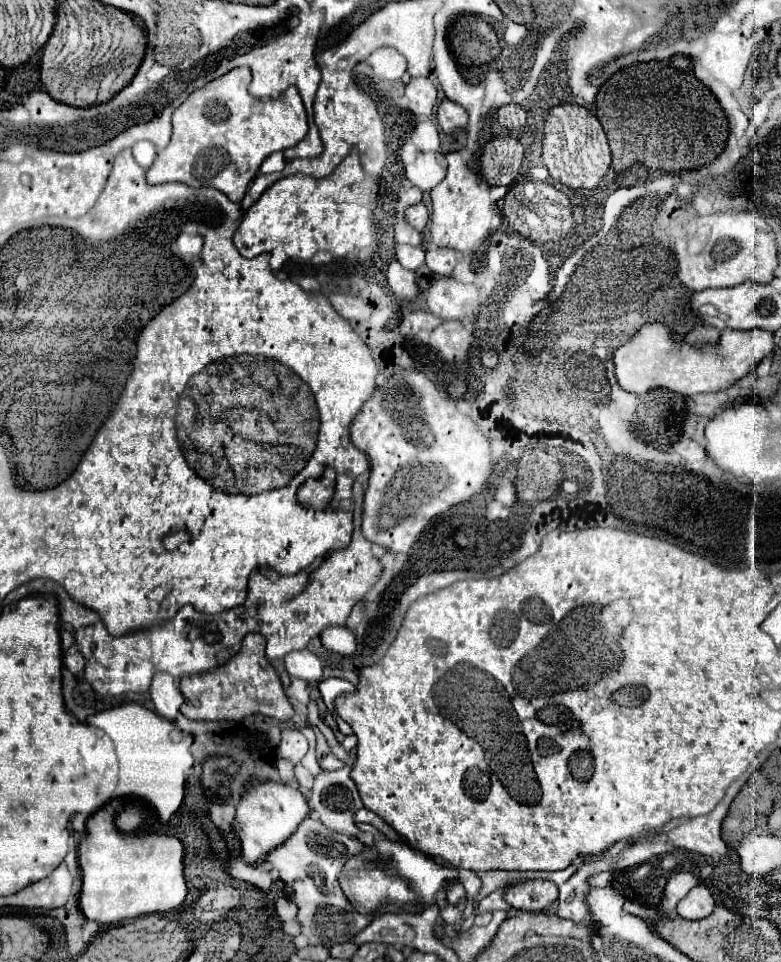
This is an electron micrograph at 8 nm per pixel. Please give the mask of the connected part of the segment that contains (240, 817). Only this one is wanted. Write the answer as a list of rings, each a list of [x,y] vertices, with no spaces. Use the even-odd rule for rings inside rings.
[[[249,777],[237,805],[237,817],[233,823],[233,829],[241,837],[241,853],[249,863],[261,863],[275,847],[283,845],[293,835],[293,831],[297,831],[301,819],[309,817],[309,813],[311,807],[299,789],[283,783],[277,785],[271,781],[261,783],[255,777]]]

